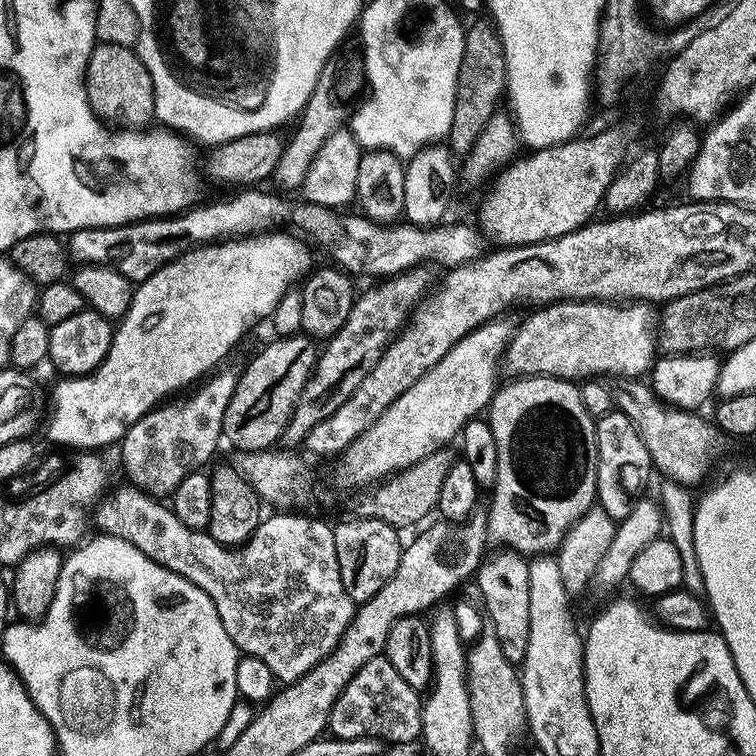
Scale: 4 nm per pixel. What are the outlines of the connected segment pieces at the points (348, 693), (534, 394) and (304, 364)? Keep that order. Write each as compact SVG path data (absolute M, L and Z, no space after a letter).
M381 654L374 658L371 658L370 661L366 662L364 666L357 670L357 673L350 678L348 685L338 694L336 701L334 702L330 711L328 711L328 724L327 731L331 733L333 737L338 739L358 739L363 736L373 736L377 739L387 742L389 745L392 744L408 744L411 740L419 741L421 739L420 726L421 726L421 714L420 709L422 707L422 696L417 689L410 686L410 682L406 682L406 678L402 678L402 674L398 674L398 670L394 670L394 666L388 660L387 656Z
M522 376L501 383L494 395L492 402L486 409L486 419L490 430L494 430L494 443L498 445L498 470L496 480L490 489L492 505L487 505L488 539L494 545L505 544L505 549L516 554L548 554L559 549L564 541L565 534L570 526L580 516L589 511L596 503L596 475L598 474L598 442L596 441L596 420L592 413L586 410L586 402L582 402L579 387L571 380L562 380L558 376Z
M305 334L294 336L281 336L272 338L272 341L249 362L244 368L244 373L239 373L236 389L230 398L230 406L226 406L224 415L223 439L233 444L236 452L258 452L271 449L281 439L290 418L294 414L294 406L310 378L316 365L318 344L313 337Z

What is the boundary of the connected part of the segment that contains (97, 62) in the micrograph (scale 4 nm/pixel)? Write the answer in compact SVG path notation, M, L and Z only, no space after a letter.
M97 43L86 66L84 85L86 98L101 120L136 130L147 129L153 123L154 82L150 78L150 70L142 66L142 58L138 58L135 47Z

